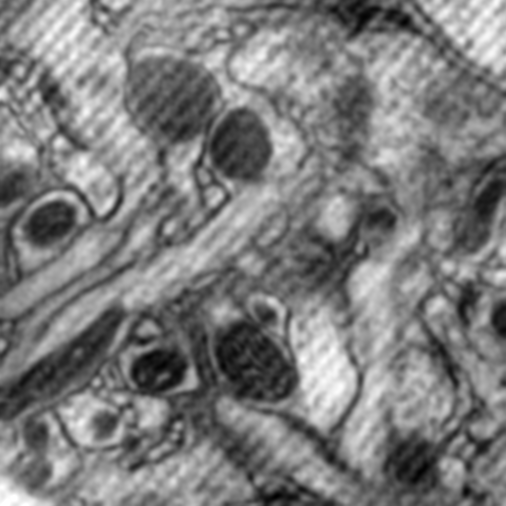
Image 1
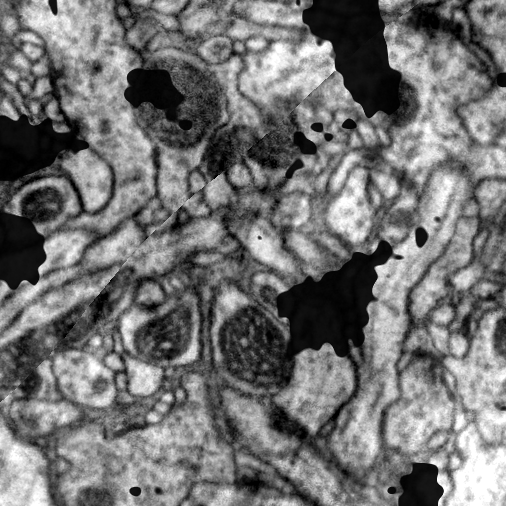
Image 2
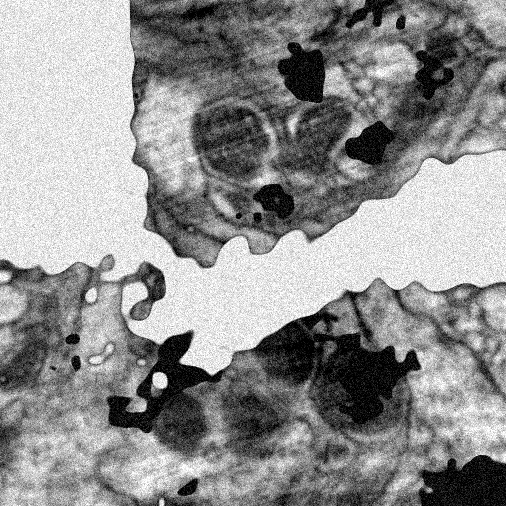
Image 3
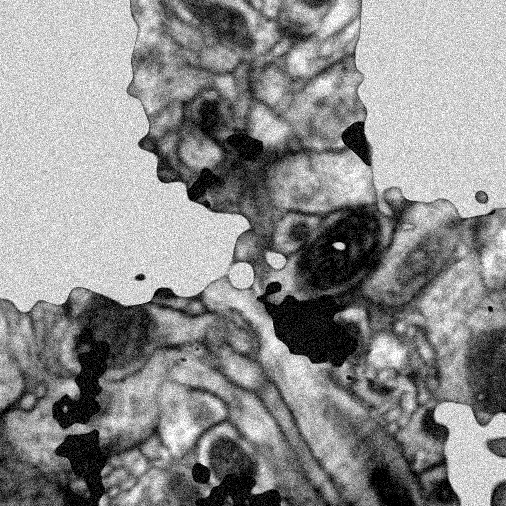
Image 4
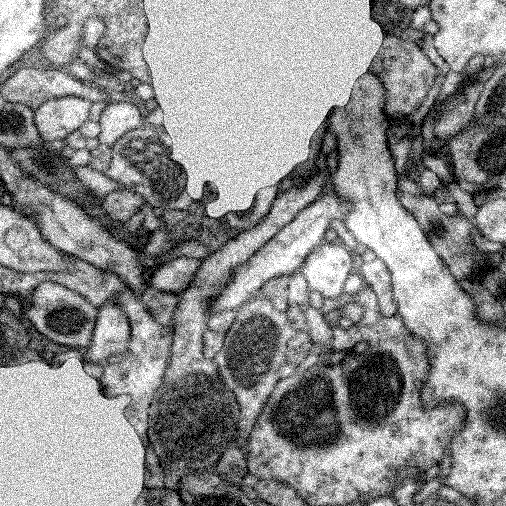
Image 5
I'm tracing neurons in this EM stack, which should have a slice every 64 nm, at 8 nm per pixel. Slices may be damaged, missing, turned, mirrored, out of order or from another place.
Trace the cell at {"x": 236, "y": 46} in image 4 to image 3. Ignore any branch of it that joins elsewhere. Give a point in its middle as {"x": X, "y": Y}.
{"x": 18, "y": 373}

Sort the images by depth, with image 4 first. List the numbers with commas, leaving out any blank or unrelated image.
4, 1, 2, 3, 5

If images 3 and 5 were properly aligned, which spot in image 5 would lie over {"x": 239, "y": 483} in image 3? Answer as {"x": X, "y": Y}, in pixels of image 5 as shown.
{"x": 339, "y": 467}

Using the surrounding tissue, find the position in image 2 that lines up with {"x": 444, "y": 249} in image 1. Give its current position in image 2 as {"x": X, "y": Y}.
{"x": 459, "y": 263}

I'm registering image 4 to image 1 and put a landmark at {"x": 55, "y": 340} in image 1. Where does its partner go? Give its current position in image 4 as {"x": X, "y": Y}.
{"x": 348, "y": 466}

